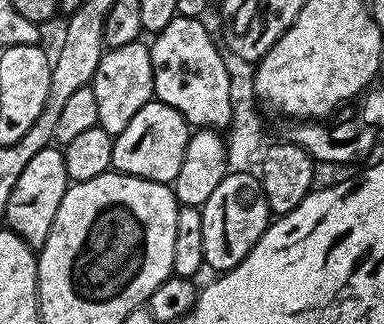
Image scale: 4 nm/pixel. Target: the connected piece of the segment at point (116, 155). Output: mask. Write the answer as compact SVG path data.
M159 101L142 105L142 109L138 109L138 113L134 113L130 125L126 125L126 129L122 129L122 133L113 138L112 167L121 175L133 175L155 183L175 184L178 169L182 169L182 157L186 153L189 134L190 124L182 117L182 113L178 113L178 109Z

